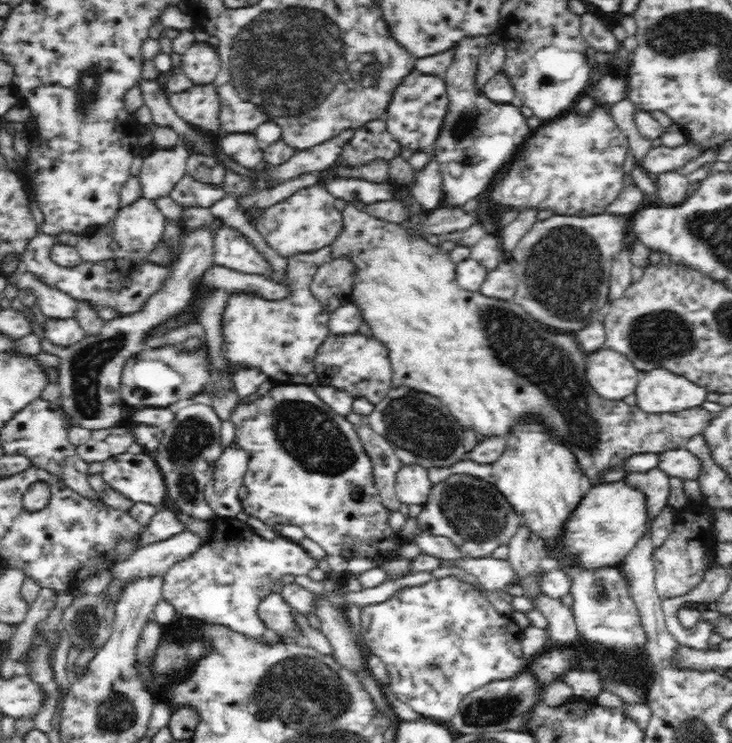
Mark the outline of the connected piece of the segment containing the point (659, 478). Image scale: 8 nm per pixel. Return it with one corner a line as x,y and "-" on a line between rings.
660,467
645,473
628,475
628,479
639,488
647,492
650,505
650,517
658,516
661,510
667,506
670,496
670,474
664,472

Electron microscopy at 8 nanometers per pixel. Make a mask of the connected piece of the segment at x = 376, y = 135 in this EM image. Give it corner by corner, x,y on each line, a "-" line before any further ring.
376,117
368,122
364,121
354,129
354,136
350,140
346,140
344,145
341,146
342,152
338,154
338,158
326,168
315,172
318,186
326,189
326,186
332,180
340,178
340,170
344,170
344,168
351,170
351,172
356,172
358,168
370,166
377,161
384,161
389,164
391,160
394,160
397,156
401,156
403,146
388,132
385,120
382,117

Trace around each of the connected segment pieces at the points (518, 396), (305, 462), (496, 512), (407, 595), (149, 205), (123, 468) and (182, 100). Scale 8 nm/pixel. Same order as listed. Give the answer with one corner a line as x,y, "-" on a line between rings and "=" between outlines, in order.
346,202
346,204
344,204
344,208
342,208
341,211
341,217
343,218
342,224
346,225
346,228
344,228
344,231
342,231
331,244
332,253
330,255
350,253
350,255
354,257
356,265
360,267
358,280
356,280
354,290
352,290
351,300
356,301
356,303
362,307
362,311
364,311
363,320
368,322
372,329
372,334
384,341
389,349
393,373
391,377
392,386
406,384
421,392
438,396
442,404
445,404
446,407
449,408
451,414
459,422
462,422
464,426
474,428
476,434
482,434
482,436
508,436
508,434
512,434
518,426
528,424
528,422
534,422
534,424
542,426
546,434
550,434
550,436
557,438
557,440
572,453
572,456
579,464
579,469
583,472
586,485
589,484
594,486
603,484
602,482
606,480
606,474
624,468
624,464
630,460
630,456
633,454
640,454
643,452
663,453
666,451
686,449
688,439
691,436
703,433
704,430
710,426
712,420
715,420
715,414
708,412
702,405
685,408
686,410
678,410
678,412
647,412
647,410
643,410
638,403
628,404
626,400
609,400
601,396
596,391
596,388
590,384
590,380
588,380
588,372
586,372
586,352
584,352
584,348
580,346
580,342
576,342
576,338
574,338
572,334
558,334
558,332
554,332
554,330
544,328
536,318
532,318
520,304
513,300
509,301
492,298
481,292
473,293
464,290
458,284
456,278
457,263
450,258
449,253
436,245
428,243
425,239
410,236
400,224
388,222
376,218
364,210
358,210
358,206
351,202
=
275,384
274,388
262,398
249,404
241,404
235,407
232,410
231,419
236,429
234,441
238,441
242,447
246,447
250,451
250,455
252,455
248,464
248,472
246,472
244,478
244,485
248,487
248,496
243,501
243,510
249,515
262,519
264,523
270,526
280,523
296,524
302,527
306,533
306,537
322,544
324,549
328,551
328,555
343,556
347,559
371,557
377,562
394,556
404,556
404,544
408,544
408,542
406,540
400,540
400,536
394,532
394,528
390,525
390,515
393,512
381,500
379,489
376,487
374,480
372,459
361,443
356,426
352,422
348,422
346,417
336,414
332,410
332,407
324,402
319,394
316,393
313,384
=
450,476
442,482
436,483
429,504
423,506
416,519
424,532
452,539
462,551
468,551
470,557
490,556
496,547
502,546
502,544
508,545
523,524
521,516
494,486
472,476
=
453,575
442,576
442,578
432,577
430,580
422,582
422,584
404,586
404,588
398,588
390,598
382,600
382,602
360,606
360,624
358,624
358,628
360,628
360,634
362,634
361,641
365,649
374,651
374,653
380,656
382,662
384,662
388,684
397,698
402,702
408,703
414,712
436,717
446,723
450,722
452,716
458,712
459,704
467,694
470,694
470,692
475,691
479,686
492,682
493,680
502,680
514,676
522,668
522,665
526,663
526,659
524,659
522,654
521,641
524,634
520,625
514,623
512,617
497,612
490,601
478,589
474,589
473,585
=
144,195
117,210
113,220
113,236
124,249
151,247
164,232
165,218
152,198
=
146,450
138,452
138,454
124,451
101,460
101,463
103,464
101,475
104,480
128,501
144,502
144,504
150,504
157,508
163,506
168,496
167,482
152,453
146,452
=
211,84
195,85
190,90
166,95
168,104
180,118
208,134
222,134
217,130
217,98

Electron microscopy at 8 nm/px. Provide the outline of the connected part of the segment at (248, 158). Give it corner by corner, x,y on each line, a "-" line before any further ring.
250,133
227,134
218,143
224,154
242,168
256,169
264,163
262,147

